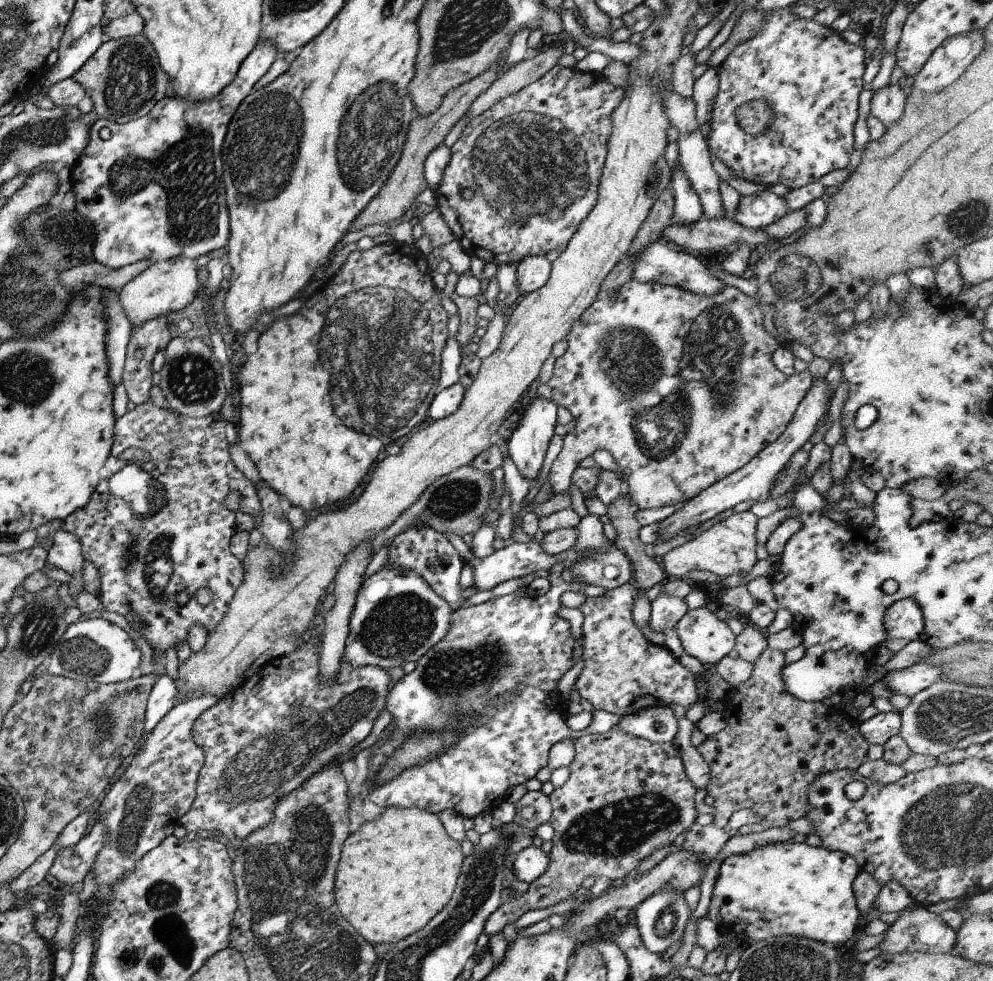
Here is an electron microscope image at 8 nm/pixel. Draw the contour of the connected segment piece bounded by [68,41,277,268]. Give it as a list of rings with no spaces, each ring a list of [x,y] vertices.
[[[268,41],[257,42],[255,48],[241,61],[233,80],[213,98],[190,103],[185,102],[183,97],[167,95],[139,118],[116,123],[98,117],[91,124],[82,155],[69,167],[68,189],[74,194],[72,210],[83,215],[94,231],[93,260],[111,268],[139,260],[149,260],[152,265],[173,257],[189,257],[193,260],[216,248],[225,248],[228,242],[228,210],[222,183],[223,139],[233,112],[275,58],[277,52]]]

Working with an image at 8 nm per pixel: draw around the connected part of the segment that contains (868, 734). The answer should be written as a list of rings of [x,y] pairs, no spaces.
[[[897,711],[878,713],[866,721],[858,722],[860,736],[864,736],[868,744],[885,744],[888,738],[898,734],[899,727],[900,716]]]

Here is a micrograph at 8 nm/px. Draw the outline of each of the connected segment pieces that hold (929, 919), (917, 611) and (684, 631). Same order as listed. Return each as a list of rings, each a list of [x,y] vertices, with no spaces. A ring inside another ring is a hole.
[[[917,904],[914,909],[907,908],[900,911],[897,919],[893,921],[881,936],[878,948],[881,953],[949,953],[955,944],[955,933],[941,921],[938,914],[929,912],[925,906]]]
[[[909,597],[895,601],[884,610],[882,625],[887,638],[917,641],[924,632],[921,609]]]
[[[705,607],[686,609],[685,614],[675,623],[674,631],[685,654],[697,658],[703,664],[717,664],[721,658],[733,650],[735,635],[725,621],[715,617],[715,613]]]

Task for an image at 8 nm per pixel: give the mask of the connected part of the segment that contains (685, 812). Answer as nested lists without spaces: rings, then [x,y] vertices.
[[[617,723],[613,725],[609,730],[604,733],[587,734],[579,736],[573,740],[574,742],[574,757],[568,764],[569,775],[567,780],[548,795],[552,813],[548,820],[549,826],[553,828],[553,837],[546,846],[548,863],[547,868],[538,876],[532,883],[528,884],[528,889],[521,895],[515,898],[515,901],[503,902],[500,904],[486,919],[484,922],[483,931],[488,936],[493,936],[497,932],[501,932],[501,929],[505,924],[515,922],[521,914],[528,910],[537,908],[549,908],[549,906],[555,906],[559,902],[563,902],[569,896],[579,896],[576,894],[581,893],[581,881],[591,875],[595,878],[599,876],[605,876],[611,881],[618,881],[627,876],[627,874],[633,872],[633,868],[641,862],[644,858],[647,858],[652,852],[655,852],[661,846],[665,846],[672,843],[675,840],[675,836],[679,836],[684,830],[689,830],[690,826],[694,823],[697,811],[695,811],[695,802],[693,801],[693,794],[695,794],[696,788],[693,783],[686,777],[684,773],[684,766],[678,751],[678,748],[669,741],[668,743],[654,743],[638,737],[637,735],[626,733],[621,729],[618,729]]]

